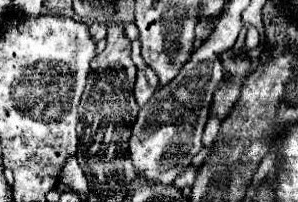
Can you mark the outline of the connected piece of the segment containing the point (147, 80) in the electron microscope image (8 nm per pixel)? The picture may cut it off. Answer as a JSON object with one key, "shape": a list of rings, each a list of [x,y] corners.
{"shape":[[[134,40],[132,42],[132,60],[138,68],[138,76],[136,76],[136,86],[134,86],[134,96],[136,96],[136,102],[138,106],[144,106],[152,94],[156,92],[156,86],[158,86],[158,76],[156,72],[146,66],[146,62],[142,60],[140,56],[140,40]]]}

